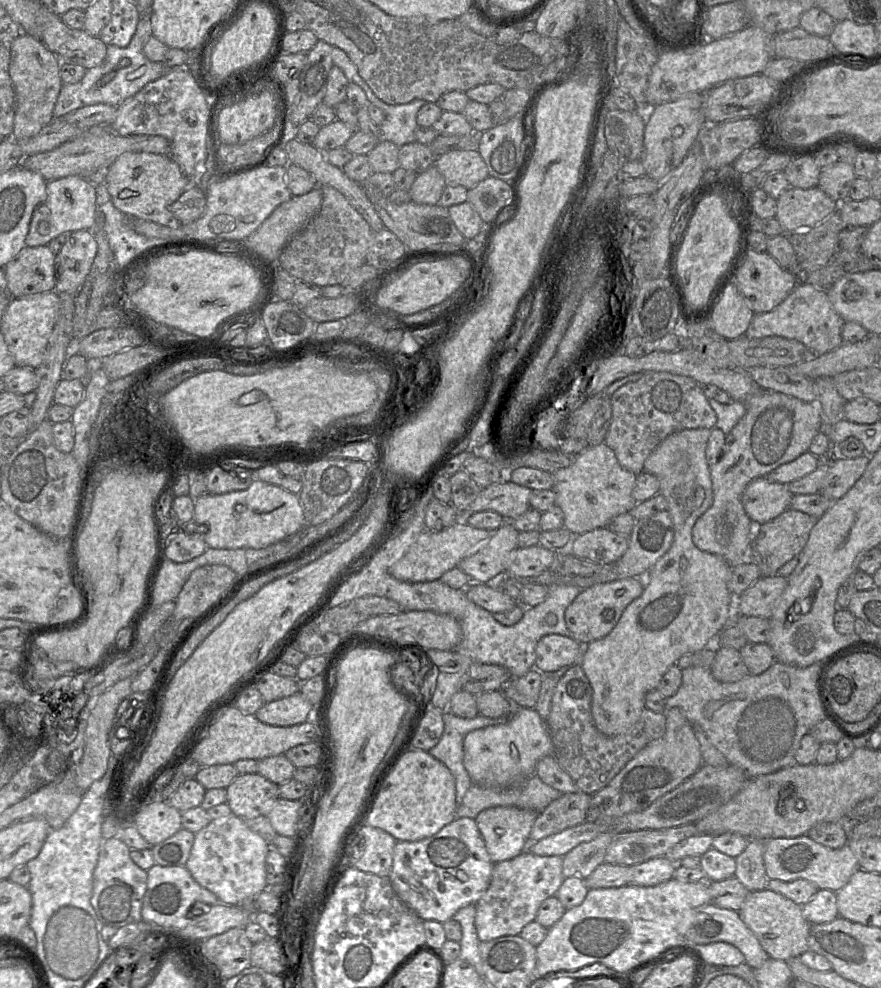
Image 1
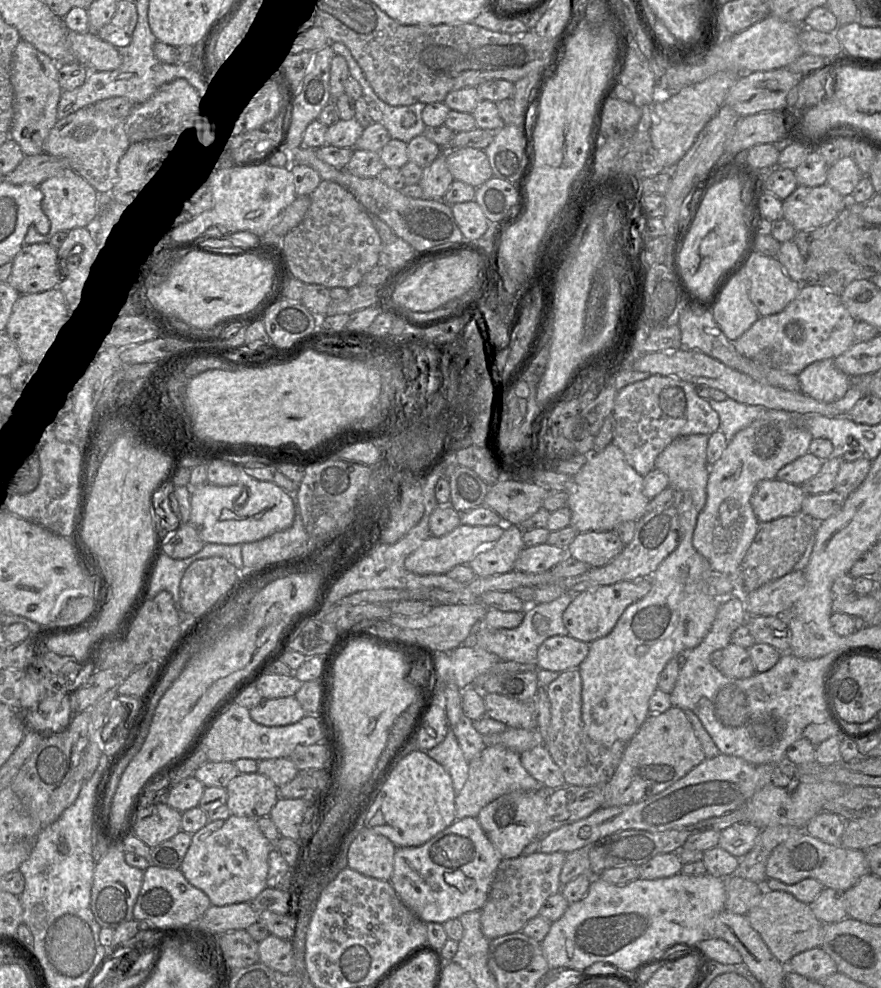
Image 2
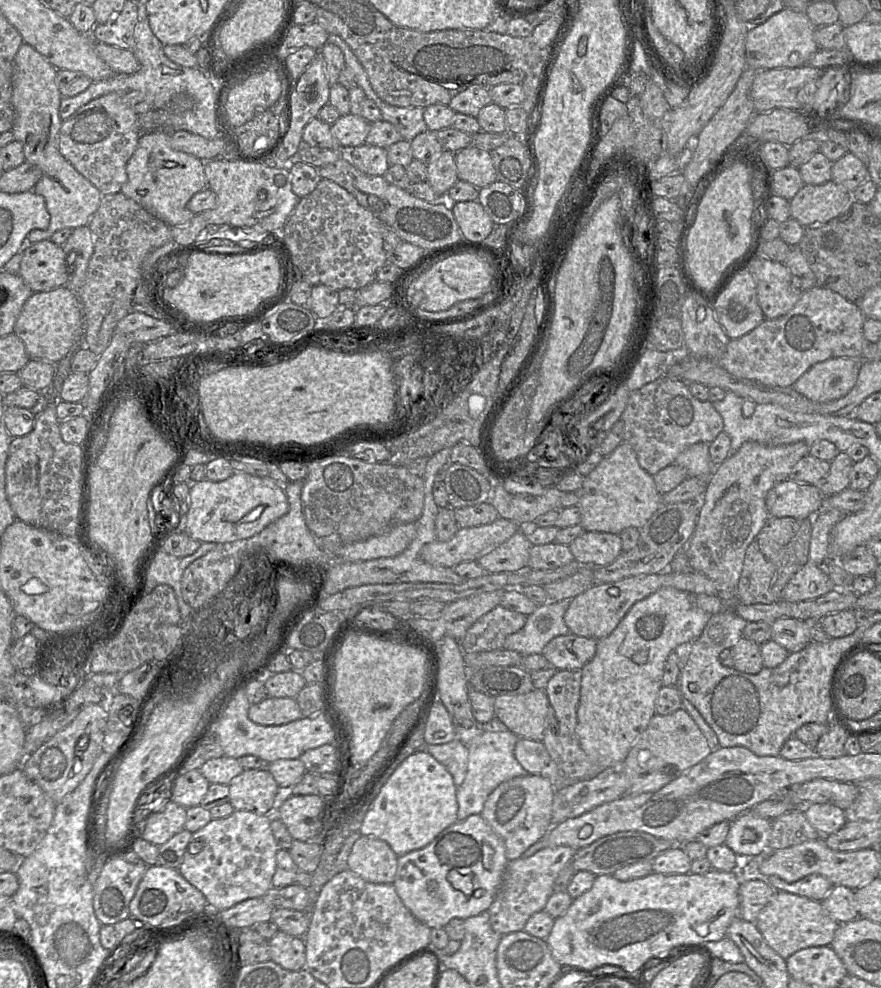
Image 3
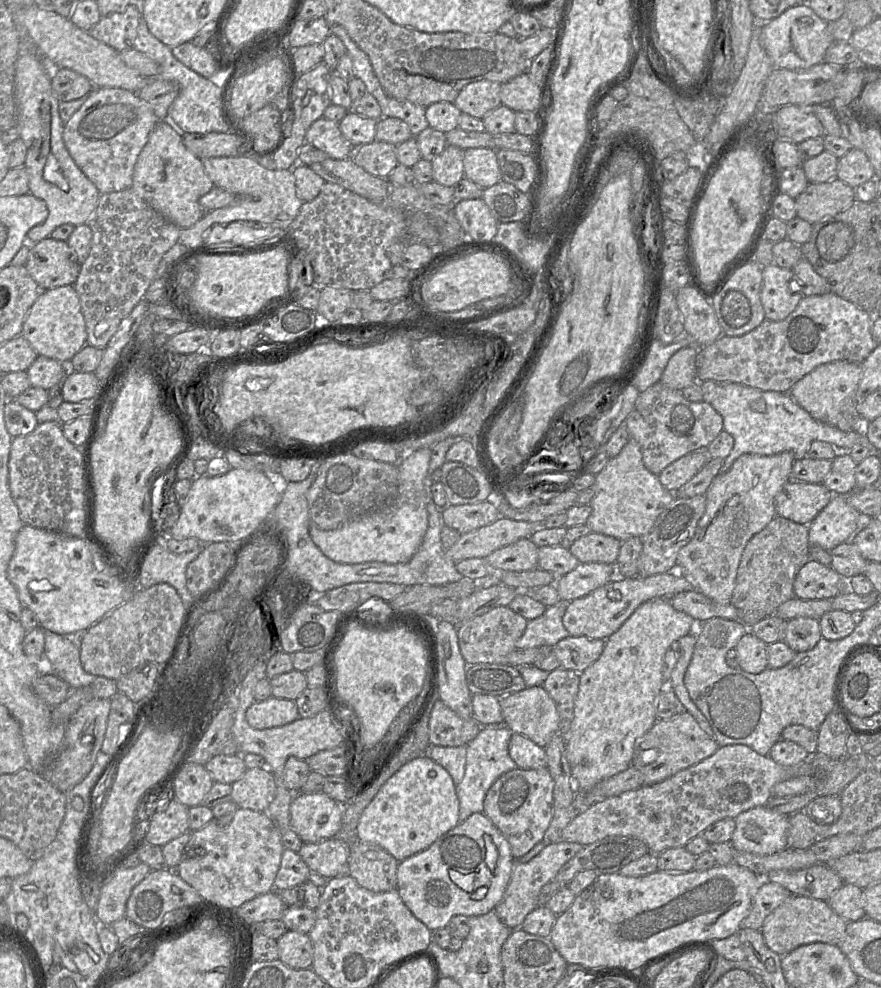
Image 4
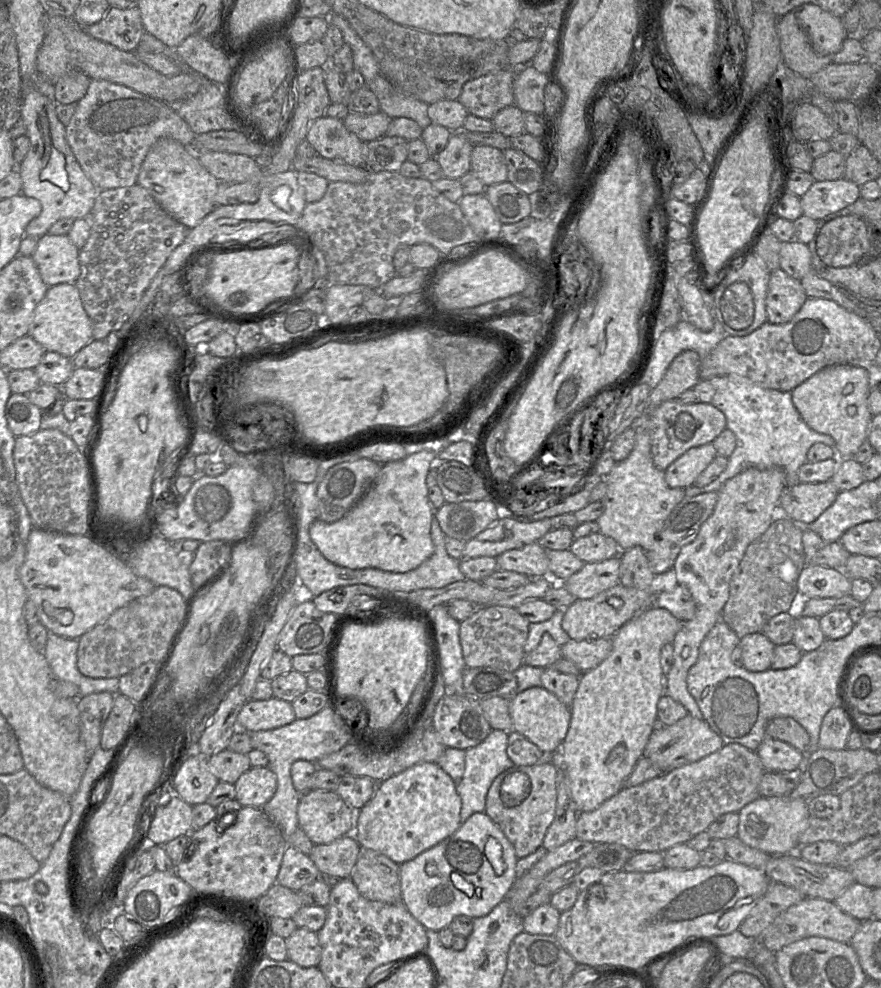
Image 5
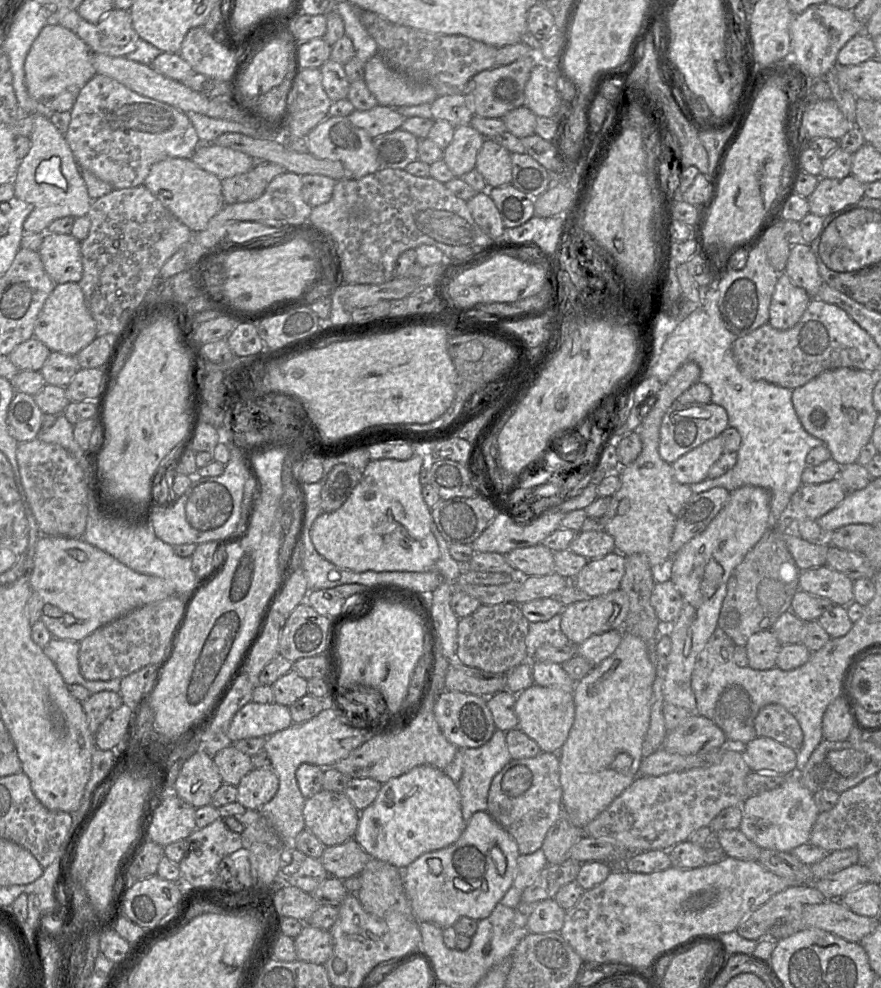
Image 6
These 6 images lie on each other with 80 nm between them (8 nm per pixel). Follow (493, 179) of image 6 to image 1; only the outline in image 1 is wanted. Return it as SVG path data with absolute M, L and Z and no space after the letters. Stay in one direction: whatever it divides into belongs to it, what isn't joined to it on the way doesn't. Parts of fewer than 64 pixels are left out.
M453 150L438 156L434 166L446 180L446 185L474 188L489 176L488 168L478 150Z

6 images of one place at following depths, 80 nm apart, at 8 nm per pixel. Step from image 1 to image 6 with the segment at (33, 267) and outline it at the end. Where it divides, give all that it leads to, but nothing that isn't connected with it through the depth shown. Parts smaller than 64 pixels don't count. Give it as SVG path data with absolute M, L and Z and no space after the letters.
M45 232L38 252L46 273L55 284L81 280L81 241L72 234Z

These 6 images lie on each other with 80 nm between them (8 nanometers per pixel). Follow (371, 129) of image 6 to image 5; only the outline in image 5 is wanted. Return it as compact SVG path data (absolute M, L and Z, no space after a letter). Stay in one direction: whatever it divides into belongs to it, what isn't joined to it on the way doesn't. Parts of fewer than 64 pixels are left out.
M383 111L376 114L351 112L343 119L345 127L364 142L383 137L393 118Z

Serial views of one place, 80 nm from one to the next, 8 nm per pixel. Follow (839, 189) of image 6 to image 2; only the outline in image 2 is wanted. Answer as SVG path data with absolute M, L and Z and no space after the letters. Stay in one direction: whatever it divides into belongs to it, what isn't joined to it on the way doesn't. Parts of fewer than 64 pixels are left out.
M827 184L816 187L800 186L782 200L783 218L795 230L811 230L834 220L850 200Z

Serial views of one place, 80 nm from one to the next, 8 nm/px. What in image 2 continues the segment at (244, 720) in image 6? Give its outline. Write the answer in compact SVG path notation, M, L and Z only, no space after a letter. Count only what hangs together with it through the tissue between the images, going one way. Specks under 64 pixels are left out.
M295 696L264 699L250 709L249 713L253 721L267 727L294 724L306 716L305 710Z

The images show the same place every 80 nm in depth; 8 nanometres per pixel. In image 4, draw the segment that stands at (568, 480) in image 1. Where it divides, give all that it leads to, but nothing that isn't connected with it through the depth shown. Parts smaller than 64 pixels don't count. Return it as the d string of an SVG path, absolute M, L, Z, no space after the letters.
M632 438L595 477L595 496L589 503L592 513L585 524L591 532L613 536L622 542L631 537L646 535L658 516L677 497L663 487L658 475L645 467L640 445Z

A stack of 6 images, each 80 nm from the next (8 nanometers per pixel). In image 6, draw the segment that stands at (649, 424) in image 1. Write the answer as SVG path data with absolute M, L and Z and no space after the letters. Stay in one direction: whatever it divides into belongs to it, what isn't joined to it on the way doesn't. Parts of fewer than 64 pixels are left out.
M674 401L661 422L659 455L664 461L672 464L692 449L720 435L727 427L729 427L727 412L717 404L693 402L683 405Z

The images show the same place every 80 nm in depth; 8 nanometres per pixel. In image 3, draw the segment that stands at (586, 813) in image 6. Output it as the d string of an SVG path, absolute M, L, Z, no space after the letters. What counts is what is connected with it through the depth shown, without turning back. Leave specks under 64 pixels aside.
M672 587L661 588L636 602L614 631L598 640L594 657L581 669L580 700L577 708L576 734L583 751L596 758L604 769L617 769L631 746L656 714L655 703L663 687L663 675L669 654L684 643L698 639L712 615L693 602L692 594Z

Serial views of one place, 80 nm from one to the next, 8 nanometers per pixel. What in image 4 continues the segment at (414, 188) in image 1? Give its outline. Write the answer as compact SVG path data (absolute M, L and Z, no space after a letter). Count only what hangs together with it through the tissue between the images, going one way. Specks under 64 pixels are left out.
M447 145L444 151L432 161L433 181L453 187L464 177L464 150Z

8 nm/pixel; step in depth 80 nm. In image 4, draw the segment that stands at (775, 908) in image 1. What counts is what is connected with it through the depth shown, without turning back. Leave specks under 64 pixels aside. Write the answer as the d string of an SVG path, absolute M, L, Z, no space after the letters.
M791 895L765 918L760 931L768 948L780 956L783 956L801 945L814 942L823 942L839 946L845 936L847 923L845 919L833 911L827 901Z

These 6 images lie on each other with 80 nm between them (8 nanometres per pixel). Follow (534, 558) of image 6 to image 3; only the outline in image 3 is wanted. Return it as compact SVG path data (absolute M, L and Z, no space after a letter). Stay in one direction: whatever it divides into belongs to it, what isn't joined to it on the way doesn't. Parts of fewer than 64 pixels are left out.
M520 529L506 542L481 556L477 562L485 573L522 570L529 568L531 547L532 544Z

